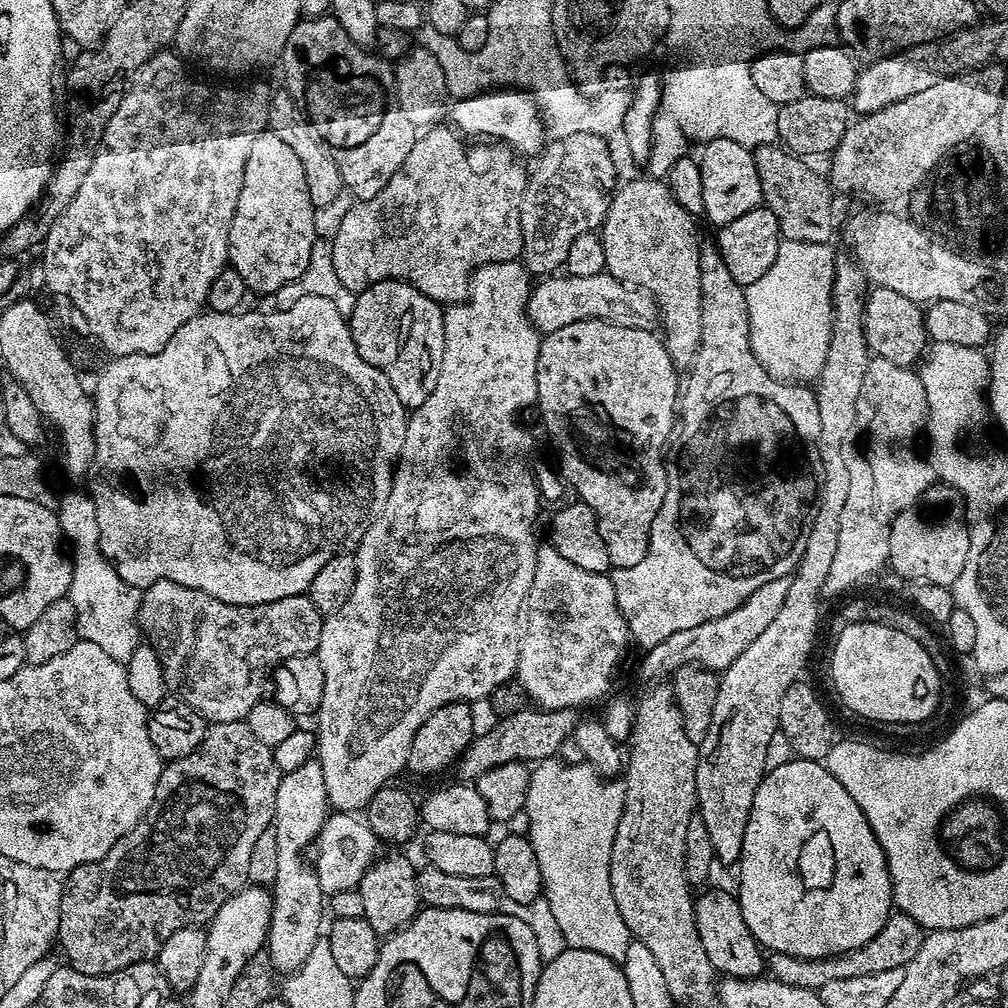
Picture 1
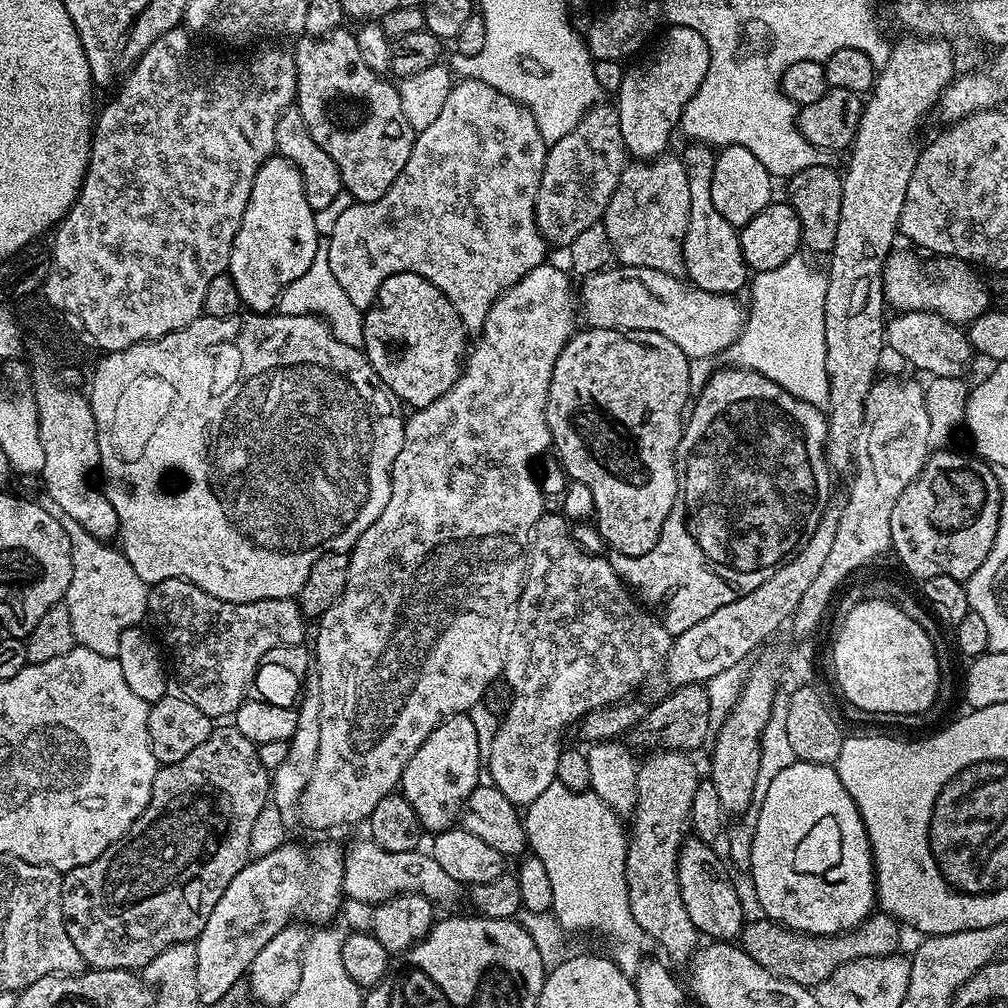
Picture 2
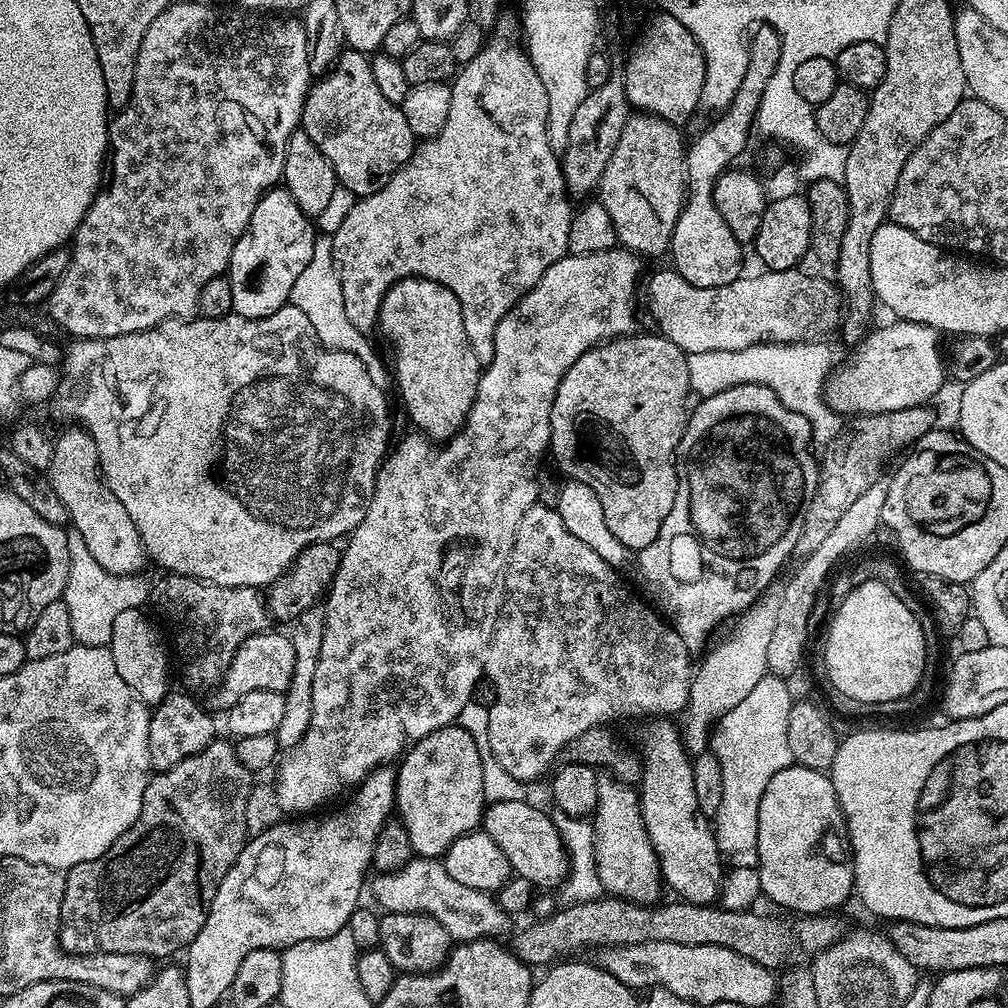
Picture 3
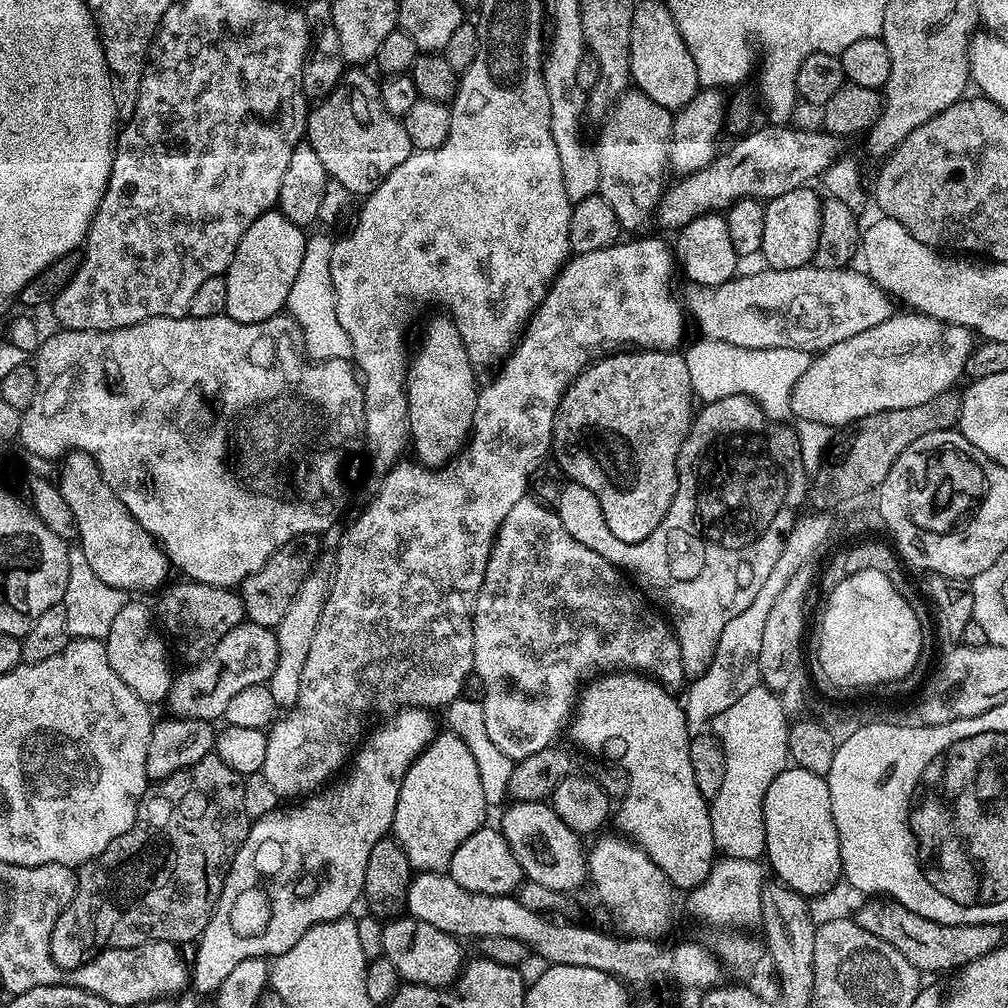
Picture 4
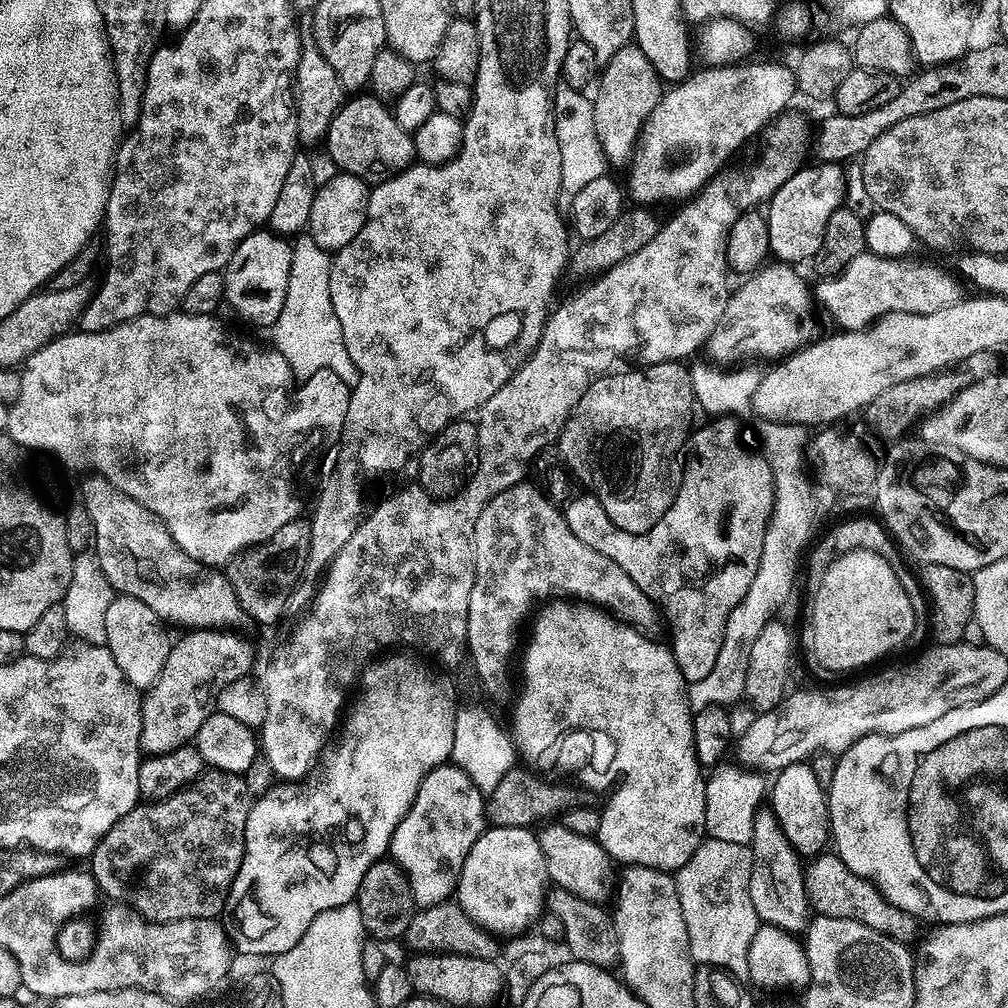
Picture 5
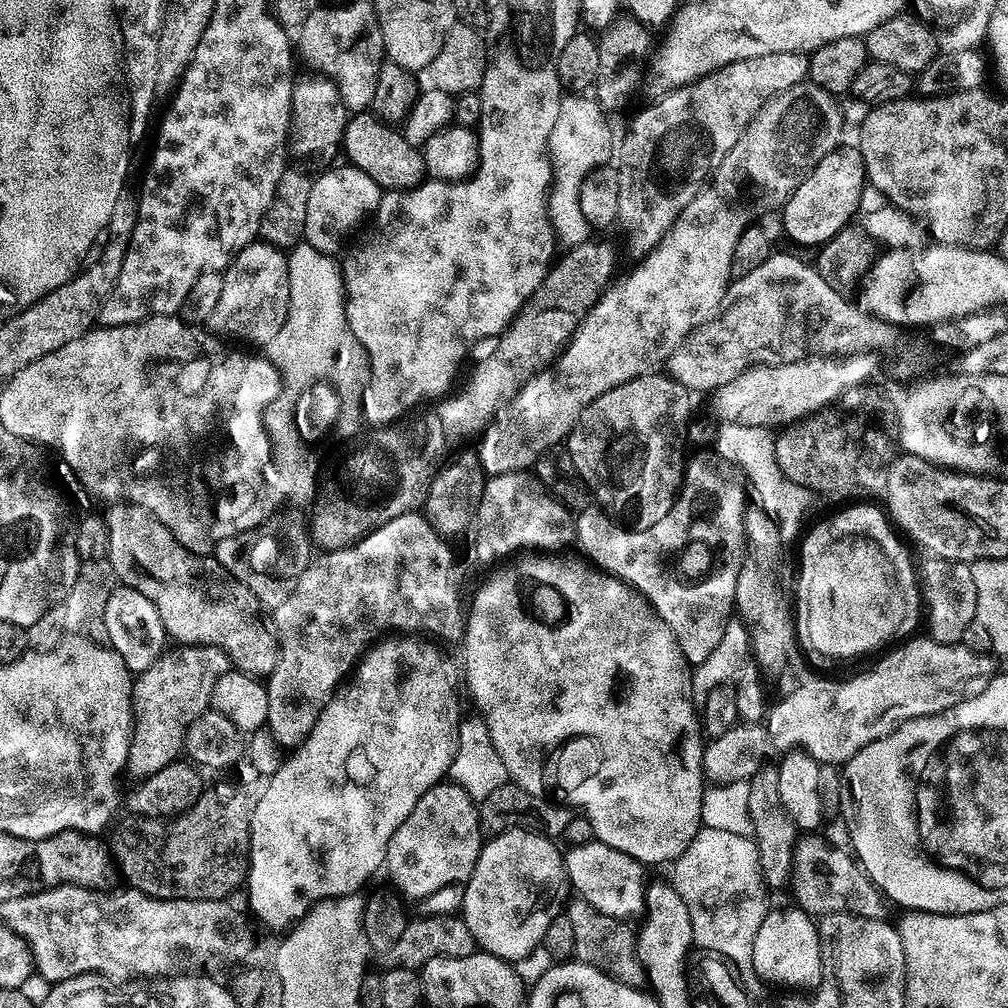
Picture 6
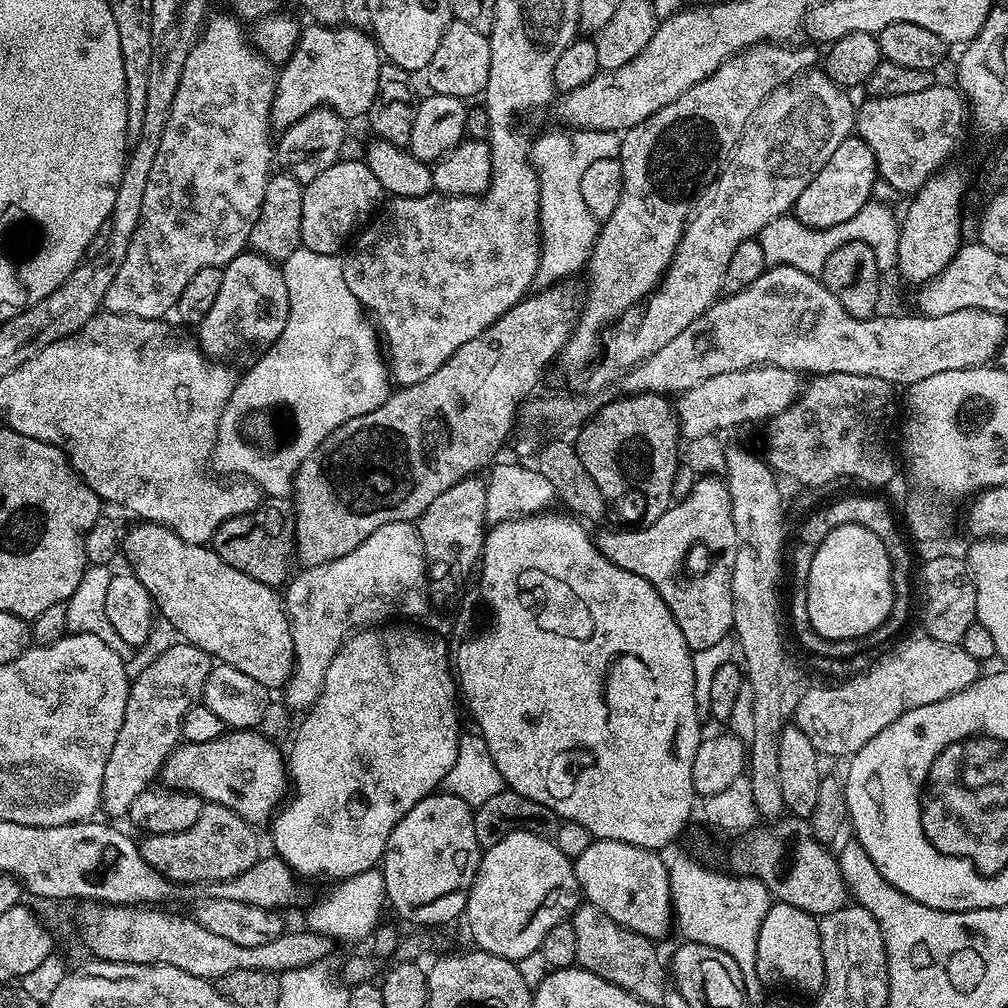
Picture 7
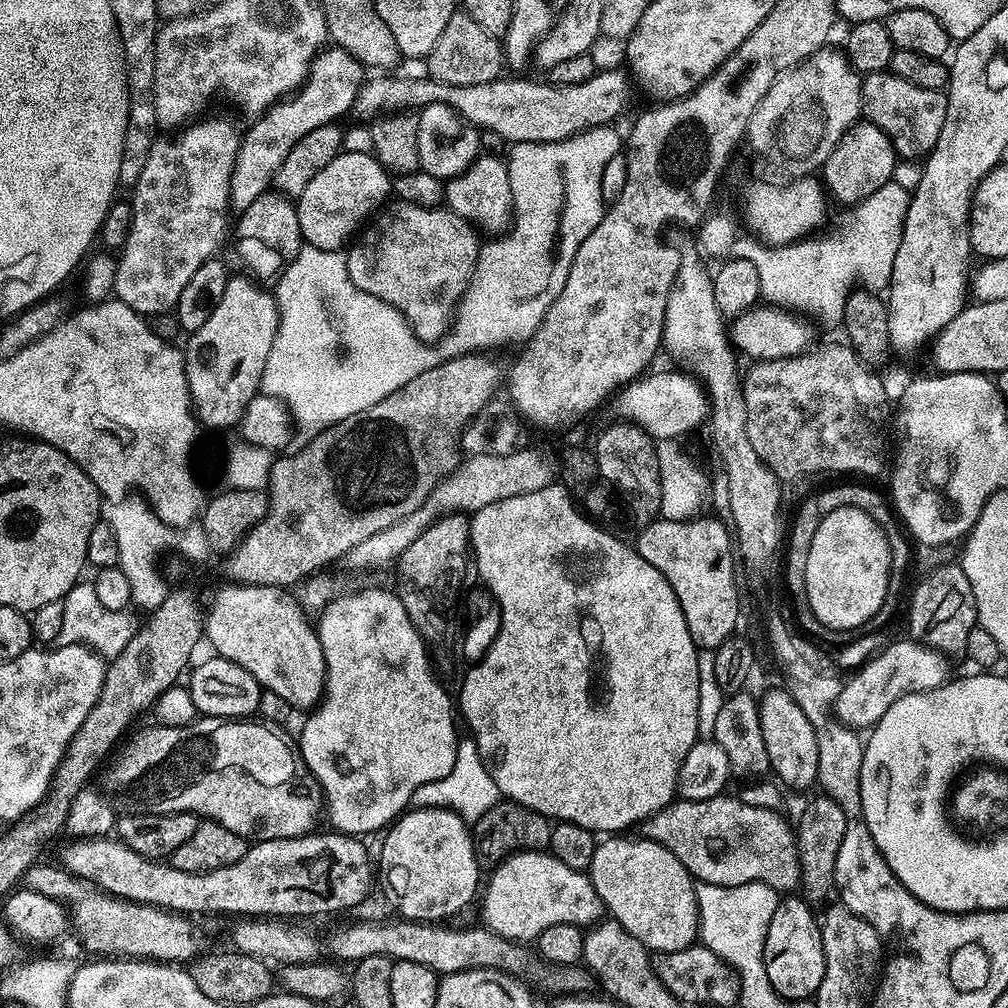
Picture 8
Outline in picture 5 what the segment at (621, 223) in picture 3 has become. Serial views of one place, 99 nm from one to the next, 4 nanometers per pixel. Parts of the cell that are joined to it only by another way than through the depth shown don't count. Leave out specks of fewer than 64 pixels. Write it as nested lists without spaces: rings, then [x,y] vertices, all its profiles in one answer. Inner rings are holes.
[[[633,42],[607,61],[598,77],[599,88],[600,93],[594,96],[592,105],[594,130],[598,130],[598,142],[602,142],[604,159],[609,165],[627,165],[636,156],[644,125],[654,114],[660,101],[660,75],[652,68],[639,46]]]

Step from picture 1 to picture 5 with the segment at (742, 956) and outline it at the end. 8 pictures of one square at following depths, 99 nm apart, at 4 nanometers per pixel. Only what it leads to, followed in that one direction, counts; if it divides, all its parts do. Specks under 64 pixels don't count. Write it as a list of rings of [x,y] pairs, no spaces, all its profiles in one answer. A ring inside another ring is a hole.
[[[593,611],[593,616],[566,616],[560,618],[558,616],[548,616],[540,624],[536,625],[532,634],[531,648],[528,649],[524,656],[528,659],[526,664],[526,698],[520,700],[516,704],[516,712],[518,714],[518,720],[516,722],[516,734],[514,732],[515,751],[518,753],[519,759],[523,761],[527,767],[535,769],[540,774],[552,774],[548,772],[565,772],[568,776],[577,776],[581,780],[581,785],[588,788],[594,788],[599,780],[600,776],[624,776],[620,780],[620,785],[612,792],[612,797],[608,800],[608,809],[603,809],[600,812],[600,825],[597,828],[597,832],[594,835],[595,839],[602,845],[605,852],[613,861],[621,860],[621,865],[635,866],[638,868],[653,868],[659,872],[666,872],[669,874],[675,874],[682,866],[686,866],[686,862],[690,862],[690,858],[694,858],[694,850],[698,850],[698,846],[706,839],[706,833],[704,830],[704,815],[706,814],[706,794],[704,793],[704,785],[706,783],[705,777],[702,775],[702,769],[700,764],[696,761],[696,751],[692,745],[692,717],[694,715],[692,707],[688,705],[688,693],[686,691],[686,685],[682,674],[680,673],[680,667],[677,666],[675,658],[672,657],[671,647],[656,646],[652,639],[644,637],[641,633],[636,632],[635,629],[630,629],[619,623],[613,622],[609,615],[606,615],[603,611]]]

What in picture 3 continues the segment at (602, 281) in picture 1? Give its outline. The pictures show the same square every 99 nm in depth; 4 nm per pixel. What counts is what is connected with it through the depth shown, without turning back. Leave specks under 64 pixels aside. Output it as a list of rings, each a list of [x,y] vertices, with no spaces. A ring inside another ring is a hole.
[[[675,270],[656,272],[648,280],[648,312],[656,319],[659,335],[674,342],[686,354],[714,350],[745,350],[755,344],[794,344],[819,341],[827,332],[835,333],[842,323],[842,297],[831,279],[807,276],[801,270],[791,272],[761,271],[761,276],[742,274],[734,282],[713,288],[699,288]]]

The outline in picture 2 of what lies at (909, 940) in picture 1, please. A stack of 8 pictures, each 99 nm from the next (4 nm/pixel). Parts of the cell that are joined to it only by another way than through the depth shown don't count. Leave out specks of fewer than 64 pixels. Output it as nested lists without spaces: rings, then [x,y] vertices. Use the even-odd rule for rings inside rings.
[[[873,911],[871,916],[865,918],[856,928],[848,932],[839,932],[833,936],[807,936],[805,932],[796,932],[793,928],[785,928],[784,925],[774,920],[759,918],[760,920],[749,919],[740,930],[738,937],[739,947],[743,948],[762,970],[770,970],[778,978],[786,978],[790,982],[798,982],[802,986],[815,989],[838,968],[846,962],[854,962],[854,958],[878,958],[879,956],[891,956],[897,951],[900,944],[901,925],[894,917],[887,912]]]

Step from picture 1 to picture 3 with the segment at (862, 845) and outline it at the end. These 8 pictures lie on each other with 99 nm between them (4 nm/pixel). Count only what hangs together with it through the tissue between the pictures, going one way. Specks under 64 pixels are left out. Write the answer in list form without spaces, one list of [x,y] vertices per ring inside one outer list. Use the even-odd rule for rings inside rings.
[[[793,766],[774,774],[762,806],[758,806],[758,871],[760,890],[780,908],[789,908],[804,916],[831,913],[854,892],[852,883],[852,849],[848,846],[848,827],[834,794],[831,779],[823,772]]]

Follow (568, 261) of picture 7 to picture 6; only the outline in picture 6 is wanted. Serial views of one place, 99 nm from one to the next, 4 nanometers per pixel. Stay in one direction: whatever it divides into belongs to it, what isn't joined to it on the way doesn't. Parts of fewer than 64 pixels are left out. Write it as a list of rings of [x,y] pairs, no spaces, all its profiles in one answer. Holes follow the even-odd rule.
[[[564,94],[560,97],[558,118],[550,130],[548,155],[552,157],[552,190],[548,194],[548,217],[561,245],[581,244],[589,239],[588,223],[578,207],[582,182],[595,170],[605,167],[614,156],[614,140],[604,122],[606,114],[599,102],[588,94]]]

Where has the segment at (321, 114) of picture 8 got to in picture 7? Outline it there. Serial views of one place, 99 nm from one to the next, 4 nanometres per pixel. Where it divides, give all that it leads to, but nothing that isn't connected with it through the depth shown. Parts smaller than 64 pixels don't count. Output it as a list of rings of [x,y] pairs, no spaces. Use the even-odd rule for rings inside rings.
[[[309,23],[301,31],[292,57],[284,61],[276,76],[276,97],[272,103],[271,127],[289,128],[315,108],[332,108],[345,118],[363,117],[378,94],[382,53],[365,29]]]

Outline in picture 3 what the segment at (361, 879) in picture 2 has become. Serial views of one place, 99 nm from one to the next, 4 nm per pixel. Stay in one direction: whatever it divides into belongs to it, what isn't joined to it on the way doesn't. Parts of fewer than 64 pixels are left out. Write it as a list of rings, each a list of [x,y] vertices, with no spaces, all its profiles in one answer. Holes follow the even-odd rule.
[[[416,856],[405,862],[400,869],[393,872],[381,872],[373,875],[370,880],[370,892],[376,899],[375,907],[390,912],[421,912],[434,922],[442,922],[446,930],[452,935],[453,941],[467,942],[483,940],[485,938],[503,937],[508,928],[509,913],[498,906],[495,895],[474,890],[470,886],[462,886],[450,878],[439,859],[430,856]]]

